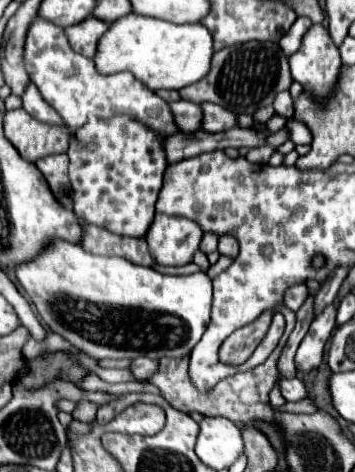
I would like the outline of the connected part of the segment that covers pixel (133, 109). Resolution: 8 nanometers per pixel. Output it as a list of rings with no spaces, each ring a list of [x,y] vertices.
[[[36,17],[34,23],[30,25],[24,61],[30,81],[38,87],[42,97],[60,113],[60,117],[70,129],[78,129],[80,125],[84,125],[84,121],[90,115],[96,115],[100,119],[108,119],[114,115],[128,115],[142,121],[162,137],[170,137],[172,133],[178,131],[170,105],[164,99],[160,99],[140,81],[136,81],[134,75],[128,71],[114,75],[100,75],[92,59],[70,49],[64,29],[42,17]]]

